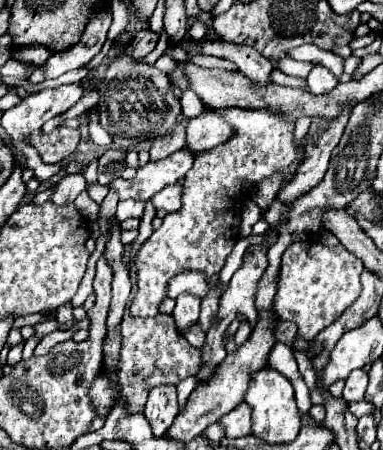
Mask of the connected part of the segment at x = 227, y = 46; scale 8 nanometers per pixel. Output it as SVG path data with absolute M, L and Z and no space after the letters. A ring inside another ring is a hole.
M206 41L204 53L234 61L238 65L238 69L258 87L272 85L270 75L272 75L274 67L264 55L254 53L254 49L248 49L244 45L234 45L234 43L210 43L210 41Z

